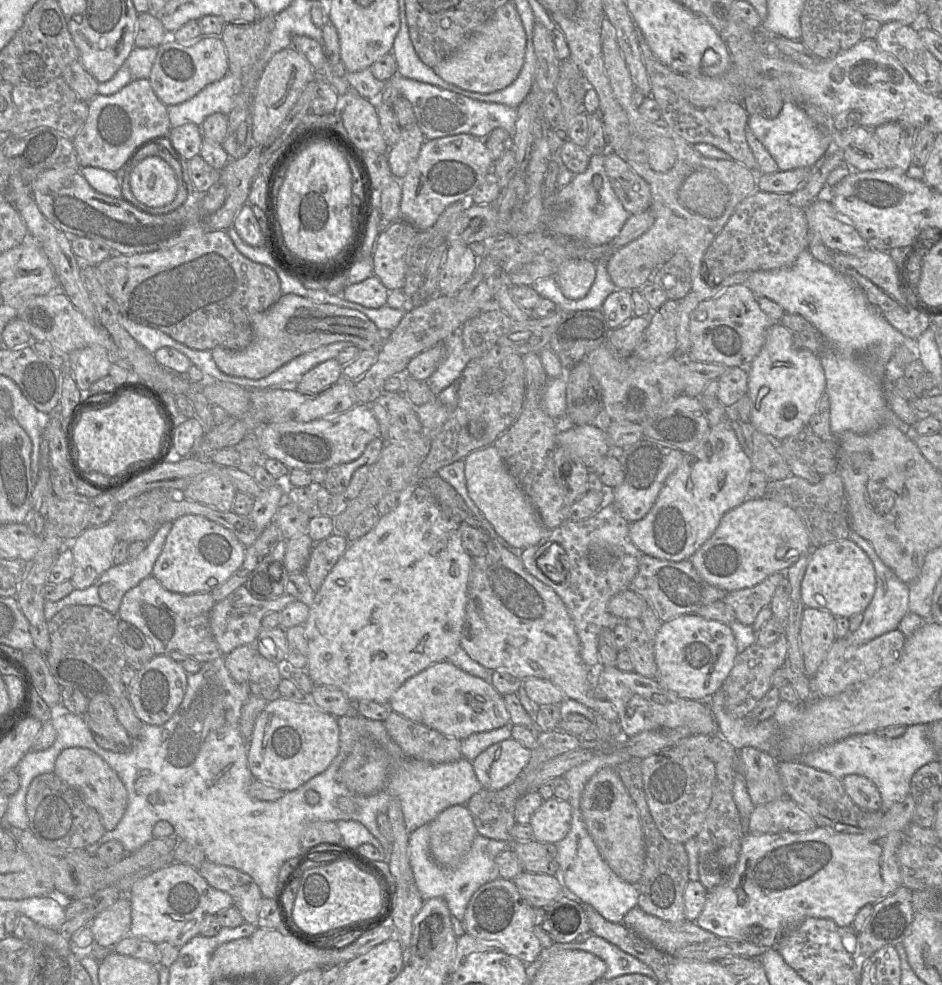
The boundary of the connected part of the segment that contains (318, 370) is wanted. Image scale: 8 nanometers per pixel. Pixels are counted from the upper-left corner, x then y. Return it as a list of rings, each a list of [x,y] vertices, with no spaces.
[[[336,359],[324,361],[306,372],[295,388],[303,394],[318,394],[342,379],[342,367]]]

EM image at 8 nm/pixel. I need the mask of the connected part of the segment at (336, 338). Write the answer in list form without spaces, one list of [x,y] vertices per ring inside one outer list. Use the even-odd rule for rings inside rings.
[[[282,294],[279,300],[269,309],[257,313],[252,318],[253,339],[250,345],[241,351],[215,348],[212,357],[217,367],[225,374],[248,379],[261,379],[292,359],[331,343],[346,341],[360,350],[381,348],[389,333],[382,333],[376,325],[363,313],[332,304],[314,302],[296,294]]]

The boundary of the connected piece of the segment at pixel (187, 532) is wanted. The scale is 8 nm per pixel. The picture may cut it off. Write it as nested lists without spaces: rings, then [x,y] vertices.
[[[187,514],[172,522],[152,576],[168,591],[179,594],[211,593],[242,565],[246,547],[228,528],[201,515]]]

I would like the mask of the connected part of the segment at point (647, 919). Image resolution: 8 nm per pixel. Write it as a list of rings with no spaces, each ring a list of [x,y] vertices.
[[[639,906],[625,915],[623,924],[668,955],[674,955],[677,950],[688,945],[718,938],[695,922],[665,921],[645,913]]]

